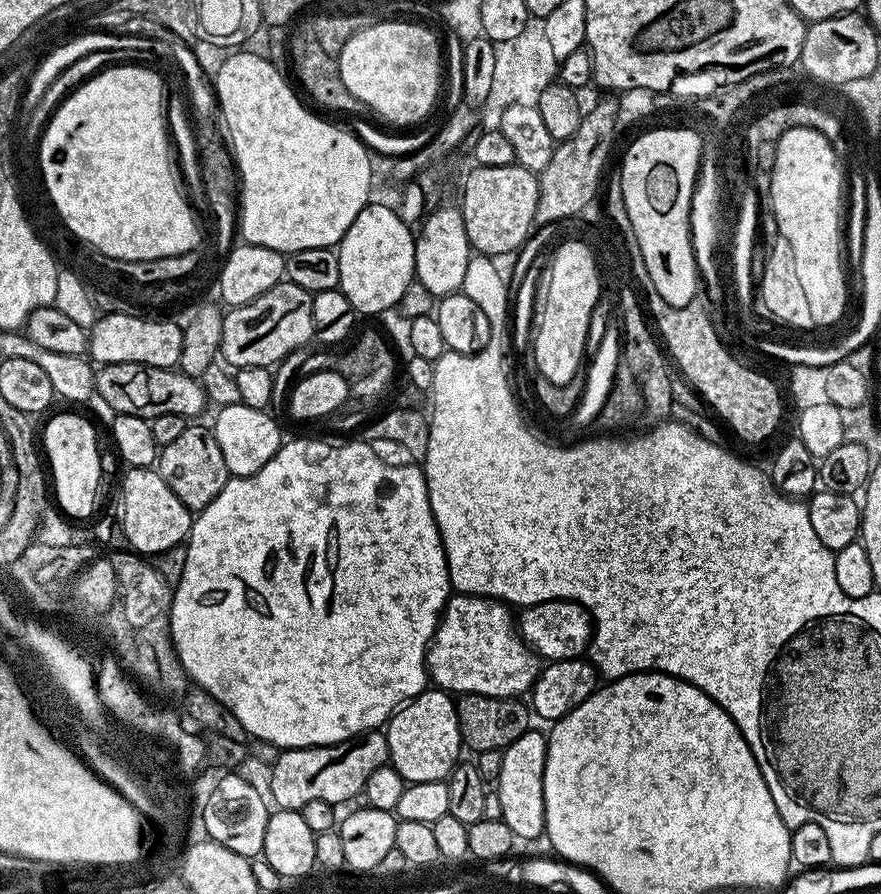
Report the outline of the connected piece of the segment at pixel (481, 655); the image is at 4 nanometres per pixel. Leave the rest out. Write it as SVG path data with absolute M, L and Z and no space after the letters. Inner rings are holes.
M449 595L448 605L428 645L426 659L431 683L449 694L477 692L487 696L523 697L540 677L542 660L524 643L512 612L503 600Z

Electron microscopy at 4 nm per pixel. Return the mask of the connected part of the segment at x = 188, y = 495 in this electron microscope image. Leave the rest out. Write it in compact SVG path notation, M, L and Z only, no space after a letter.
M185 426L182 434L174 438L174 442L159 449L154 468L166 482L166 486L170 486L174 494L178 494L178 498L193 514L210 506L210 502L214 502L214 498L222 494L222 486L226 486L226 482L230 479L226 458L222 458L222 449L207 427Z

